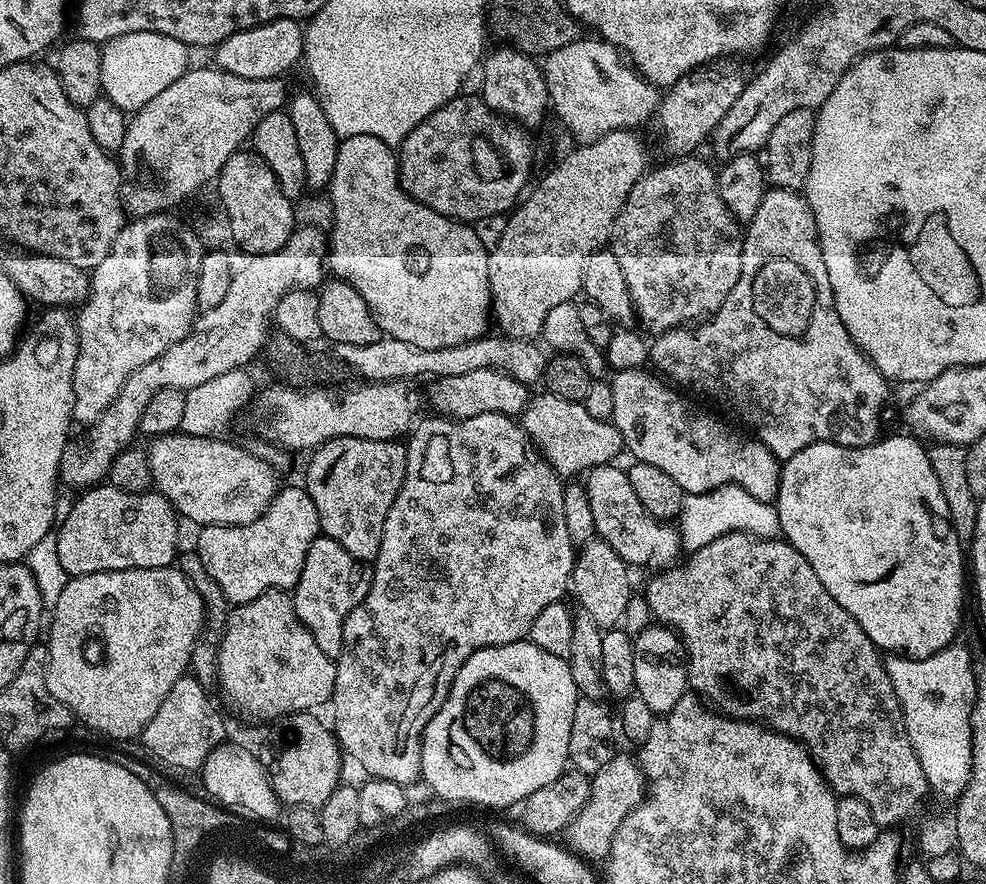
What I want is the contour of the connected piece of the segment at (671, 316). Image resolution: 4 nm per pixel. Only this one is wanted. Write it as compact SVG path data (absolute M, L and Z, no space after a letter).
M676 158L668 162L672 164L664 164L661 168L653 167L645 172L644 177L633 186L628 197L624 199L624 205L616 219L616 225L612 228L610 251L618 258L618 266L622 266L622 278L630 290L632 307L636 310L636 320L645 333L659 334L668 332L671 328L692 326L703 321L716 312L722 306L722 302L726 302L726 296L730 294L730 290L734 290L734 282L738 282L738 278L742 274L744 232L736 217L732 215L732 211L726 206L726 202L722 202L722 194L718 194L717 169L711 168L704 160L692 159L696 158Z

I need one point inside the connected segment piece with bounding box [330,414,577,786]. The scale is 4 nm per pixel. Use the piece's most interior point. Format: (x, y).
(475, 546)

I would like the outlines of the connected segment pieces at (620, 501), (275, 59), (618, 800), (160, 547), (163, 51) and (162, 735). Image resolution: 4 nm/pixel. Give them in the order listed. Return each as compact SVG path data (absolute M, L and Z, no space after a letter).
M615 463L598 466L591 469L587 473L588 480L583 481L586 494L590 498L590 511L594 514L596 536L601 540L605 540L610 546L614 546L614 550L633 569L667 570L673 567L682 556L679 527L668 522L661 522L652 516L650 510L646 510L646 506L642 506L642 502L638 502L638 494L634 494L634 486L630 486L627 471L623 467L616 467Z
M271 20L253 28L230 34L215 45L215 67L243 78L274 79L301 63L304 54L304 28L299 20Z
M613 755L612 760L602 770L591 777L592 789L586 806L569 822L566 829L567 847L588 862L603 861L608 855L618 826L640 804L646 795L644 771L639 763L628 756Z
M101 482L81 491L73 499L70 512L59 521L59 561L69 577L131 568L166 568L177 563L181 551L180 524L176 509L160 492L127 492Z
M135 32L119 35L101 45L102 94L126 114L135 114L138 109L167 86L173 84L190 68L189 47L177 39L160 32Z
M185 674L170 686L170 694L158 706L158 714L150 718L146 730L142 733L142 747L150 750L153 761L168 764L169 769L181 768L199 772L206 762L210 750L225 743L224 720L218 709L212 705L209 689L197 682L195 676Z

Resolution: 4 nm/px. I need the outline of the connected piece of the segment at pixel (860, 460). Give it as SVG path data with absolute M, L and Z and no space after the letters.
M915 435L888 436L867 444L865 448L838 446L830 442L818 442L798 450L789 460L783 461L780 469L780 485L775 498L776 513L780 523L783 539L814 566L814 574L818 574L818 582L830 590L830 598L866 630L866 638L874 642L874 646L884 654L899 654L913 660L921 660L938 650L947 648L957 639L956 631L960 628L960 619L964 616L964 588L966 592L966 552L962 547L958 534L948 517L946 498L942 498L942 486L938 486L938 478L934 478L934 470L930 470L928 448Z

